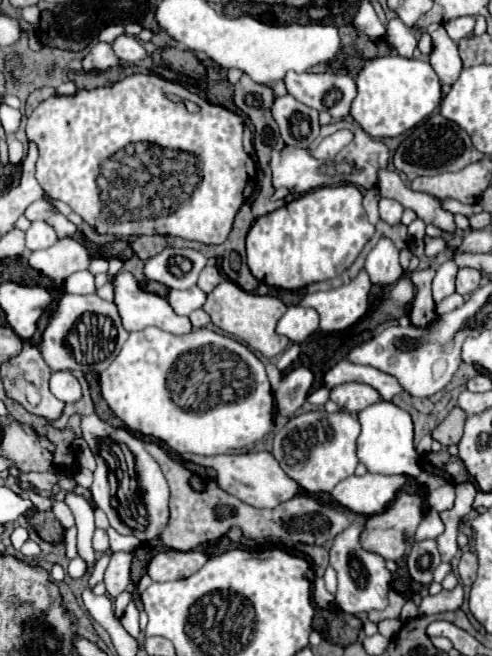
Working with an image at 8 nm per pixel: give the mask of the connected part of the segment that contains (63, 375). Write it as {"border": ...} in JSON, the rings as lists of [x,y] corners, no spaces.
{"border":[[[55,371],[51,375],[51,393],[63,403],[73,403],[81,399],[81,385],[69,371]]]}

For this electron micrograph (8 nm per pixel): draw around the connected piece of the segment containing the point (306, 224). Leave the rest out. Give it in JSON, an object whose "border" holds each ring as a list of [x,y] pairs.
{"border":[[[355,185],[319,187],[273,213],[257,217],[245,241],[251,273],[271,287],[289,291],[343,275],[375,233],[361,201],[363,195]]]}

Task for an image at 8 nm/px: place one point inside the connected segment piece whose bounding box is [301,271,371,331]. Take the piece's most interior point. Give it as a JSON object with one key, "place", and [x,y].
{"place":[339,308]}

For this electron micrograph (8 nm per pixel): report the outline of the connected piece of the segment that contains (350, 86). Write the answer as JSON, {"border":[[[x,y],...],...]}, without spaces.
{"border":[[[287,73],[285,75],[285,87],[287,93],[293,95],[297,101],[301,101],[307,107],[313,107],[317,111],[327,111],[333,119],[343,119],[349,113],[349,105],[357,95],[357,87],[349,75],[339,73]]]}

